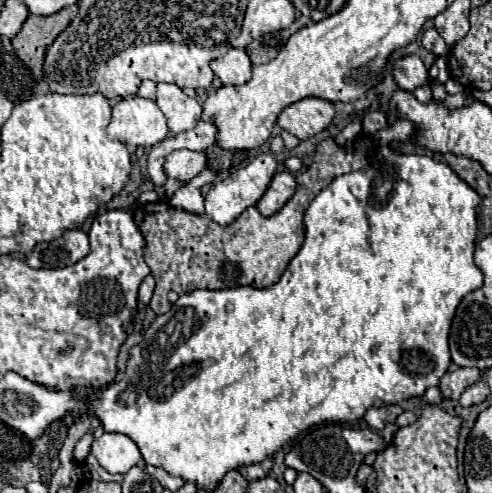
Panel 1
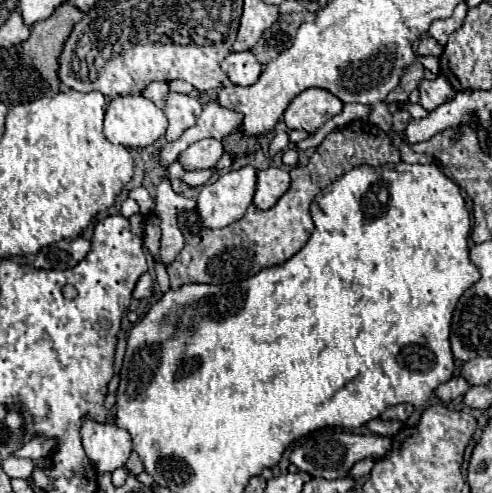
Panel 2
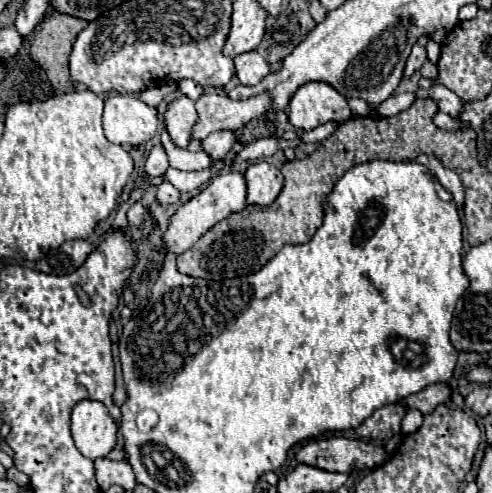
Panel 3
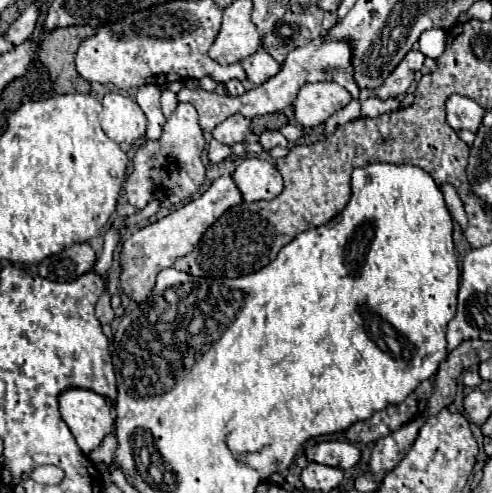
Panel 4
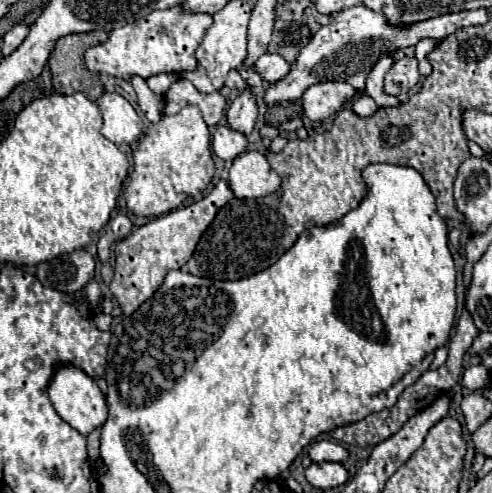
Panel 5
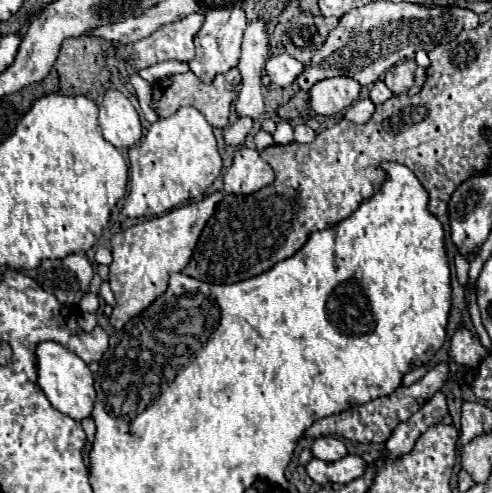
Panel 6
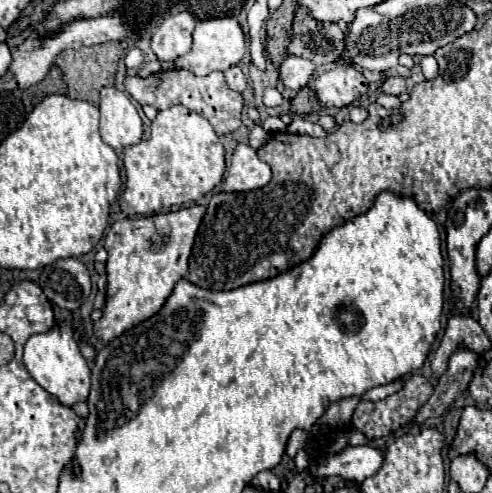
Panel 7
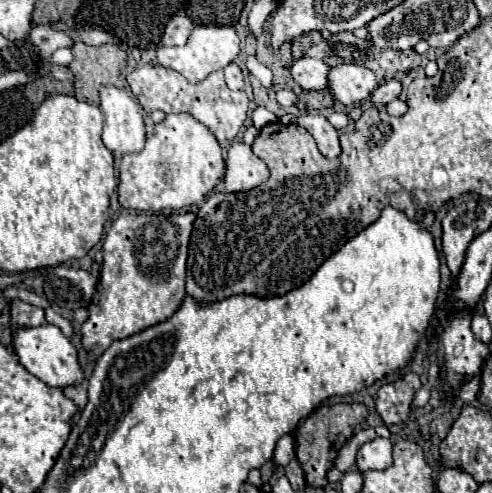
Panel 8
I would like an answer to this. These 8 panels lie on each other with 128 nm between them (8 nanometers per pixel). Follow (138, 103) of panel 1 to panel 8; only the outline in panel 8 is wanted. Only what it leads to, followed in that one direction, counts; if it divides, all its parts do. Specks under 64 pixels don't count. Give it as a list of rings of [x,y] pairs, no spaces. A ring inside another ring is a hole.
[[[102,86],[100,108],[104,112],[104,146],[112,150],[116,158],[128,152],[140,152],[146,132],[138,100],[122,88]]]

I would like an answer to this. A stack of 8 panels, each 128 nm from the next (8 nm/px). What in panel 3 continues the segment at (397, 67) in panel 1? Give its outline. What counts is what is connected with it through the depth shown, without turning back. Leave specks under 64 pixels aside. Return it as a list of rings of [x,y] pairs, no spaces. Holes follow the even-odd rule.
[[[434,84],[430,88],[417,90],[415,94],[416,98],[430,98],[430,100],[434,100],[436,106],[442,112],[450,114],[450,116],[456,116],[460,112],[460,108],[462,108],[462,100],[452,90],[448,90],[444,84]]]

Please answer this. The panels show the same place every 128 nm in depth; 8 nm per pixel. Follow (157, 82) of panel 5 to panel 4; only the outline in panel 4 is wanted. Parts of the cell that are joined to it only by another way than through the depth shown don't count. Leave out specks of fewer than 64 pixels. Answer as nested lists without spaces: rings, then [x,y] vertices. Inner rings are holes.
[[[166,90],[166,92],[162,92],[160,102],[162,102],[162,112],[164,112],[166,120],[168,120],[168,118],[170,118],[170,114],[174,112],[174,108],[178,106],[178,98],[176,98],[176,94],[174,92]]]

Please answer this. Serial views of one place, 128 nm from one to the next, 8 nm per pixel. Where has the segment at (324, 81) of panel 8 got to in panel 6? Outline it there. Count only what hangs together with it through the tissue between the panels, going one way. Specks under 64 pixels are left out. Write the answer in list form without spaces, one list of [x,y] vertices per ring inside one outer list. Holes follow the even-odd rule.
[[[278,54],[278,56],[268,58],[264,70],[276,86],[284,88],[284,86],[290,86],[296,80],[296,76],[304,70],[304,64],[300,64],[298,60],[294,60],[288,54]]]

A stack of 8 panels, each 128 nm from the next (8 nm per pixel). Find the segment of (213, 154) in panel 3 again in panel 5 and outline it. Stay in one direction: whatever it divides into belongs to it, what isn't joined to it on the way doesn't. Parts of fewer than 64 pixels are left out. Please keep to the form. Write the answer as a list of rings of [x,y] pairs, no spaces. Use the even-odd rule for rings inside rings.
[[[246,90],[230,104],[230,108],[226,112],[226,126],[234,132],[250,136],[250,132],[254,130],[254,124],[256,124],[256,116],[258,116],[256,102],[254,102],[252,94]]]

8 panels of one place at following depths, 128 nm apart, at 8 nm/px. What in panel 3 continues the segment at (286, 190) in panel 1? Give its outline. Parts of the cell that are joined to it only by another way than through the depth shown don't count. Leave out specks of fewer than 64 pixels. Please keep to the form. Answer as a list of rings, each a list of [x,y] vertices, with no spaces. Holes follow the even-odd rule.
[[[258,162],[250,166],[246,172],[246,186],[248,186],[248,204],[258,204],[258,206],[268,206],[276,200],[284,186],[284,176],[280,168],[268,164],[268,162]]]

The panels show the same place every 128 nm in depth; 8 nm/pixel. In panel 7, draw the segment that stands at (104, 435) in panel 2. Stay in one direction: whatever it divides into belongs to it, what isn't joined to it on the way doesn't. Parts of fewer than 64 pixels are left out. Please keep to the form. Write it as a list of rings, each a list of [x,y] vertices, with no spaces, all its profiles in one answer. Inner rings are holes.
[[[60,324],[52,328],[46,334],[34,334],[24,344],[24,366],[28,368],[30,376],[48,392],[52,394],[60,404],[74,406],[78,402],[84,402],[90,392],[90,366],[84,360],[78,342],[74,340],[72,328],[66,324]]]

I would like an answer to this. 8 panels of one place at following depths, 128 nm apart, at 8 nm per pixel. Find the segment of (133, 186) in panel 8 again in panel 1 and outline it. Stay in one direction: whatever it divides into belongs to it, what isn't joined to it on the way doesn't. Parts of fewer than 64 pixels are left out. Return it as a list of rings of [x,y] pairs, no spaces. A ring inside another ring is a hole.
[[[158,82],[156,84],[156,104],[164,112],[172,134],[190,130],[200,120],[202,106],[194,98],[188,98],[182,92],[182,88],[178,88],[176,84]]]

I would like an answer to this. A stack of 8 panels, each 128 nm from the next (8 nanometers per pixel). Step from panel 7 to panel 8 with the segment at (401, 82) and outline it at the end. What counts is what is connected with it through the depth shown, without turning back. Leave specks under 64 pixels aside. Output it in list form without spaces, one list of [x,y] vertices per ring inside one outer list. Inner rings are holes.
[[[390,80],[390,82],[384,82],[380,84],[374,92],[372,92],[372,102],[376,104],[388,104],[392,102],[394,98],[398,98],[402,92],[402,84],[398,80]]]

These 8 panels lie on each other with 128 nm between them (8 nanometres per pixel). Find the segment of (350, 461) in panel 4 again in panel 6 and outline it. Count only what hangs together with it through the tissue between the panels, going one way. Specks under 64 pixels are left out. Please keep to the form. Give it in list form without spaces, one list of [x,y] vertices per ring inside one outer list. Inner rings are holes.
[[[336,436],[316,438],[310,450],[312,450],[314,458],[324,460],[324,462],[334,462],[334,460],[340,460],[340,458],[346,456],[346,446],[344,446],[342,440],[336,438]]]

